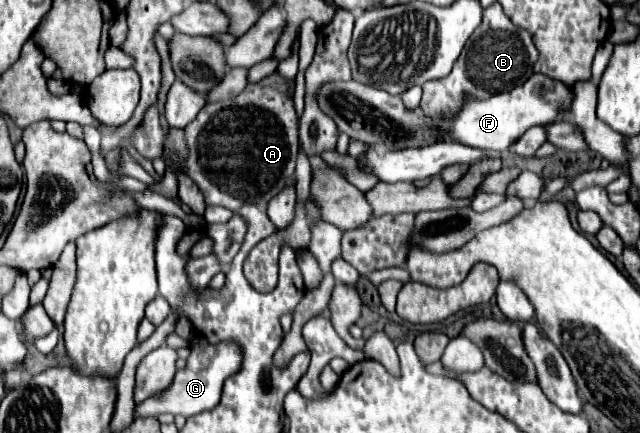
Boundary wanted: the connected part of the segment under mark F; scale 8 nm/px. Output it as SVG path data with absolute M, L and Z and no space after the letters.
M532 74L530 80L510 92L500 92L486 100L468 98L464 102L462 112L452 120L446 134L448 138L458 140L462 144L488 150L488 154L500 154L508 146L512 146L528 128L554 124L572 104L572 96L572 88L564 82L552 80L544 74Z

